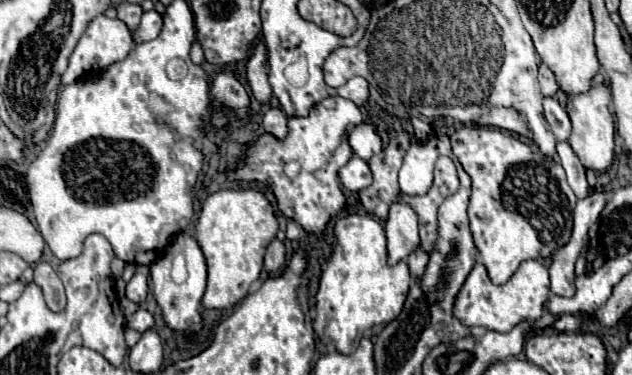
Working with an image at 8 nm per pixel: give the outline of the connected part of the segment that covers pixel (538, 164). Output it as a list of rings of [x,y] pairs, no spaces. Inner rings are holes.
[[[485,126],[459,128],[451,146],[471,176],[471,234],[493,284],[505,284],[523,260],[549,262],[553,250],[569,242],[577,198],[559,162],[507,132]]]

